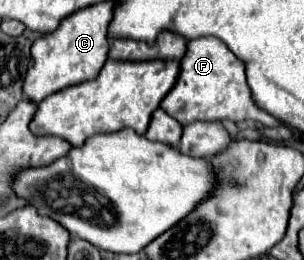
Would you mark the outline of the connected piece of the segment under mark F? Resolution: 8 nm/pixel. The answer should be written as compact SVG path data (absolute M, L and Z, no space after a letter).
M201 37L187 43L187 51L181 59L179 77L175 87L161 101L161 109L167 111L175 121L183 127L191 121L223 121L225 117L231 121L255 119L267 127L279 127L281 123L263 113L251 99L251 91L245 81L245 65L237 59L221 39Z

